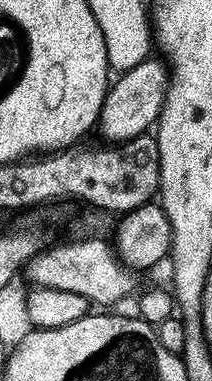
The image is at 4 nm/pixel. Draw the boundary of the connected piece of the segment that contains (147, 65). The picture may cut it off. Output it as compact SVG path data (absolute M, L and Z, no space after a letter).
M149 58L140 62L138 66L121 73L107 87L106 97L98 115L97 131L102 131L103 141L111 145L122 144L143 135L147 130L155 127L162 103L166 97L168 83L168 68L161 59Z

